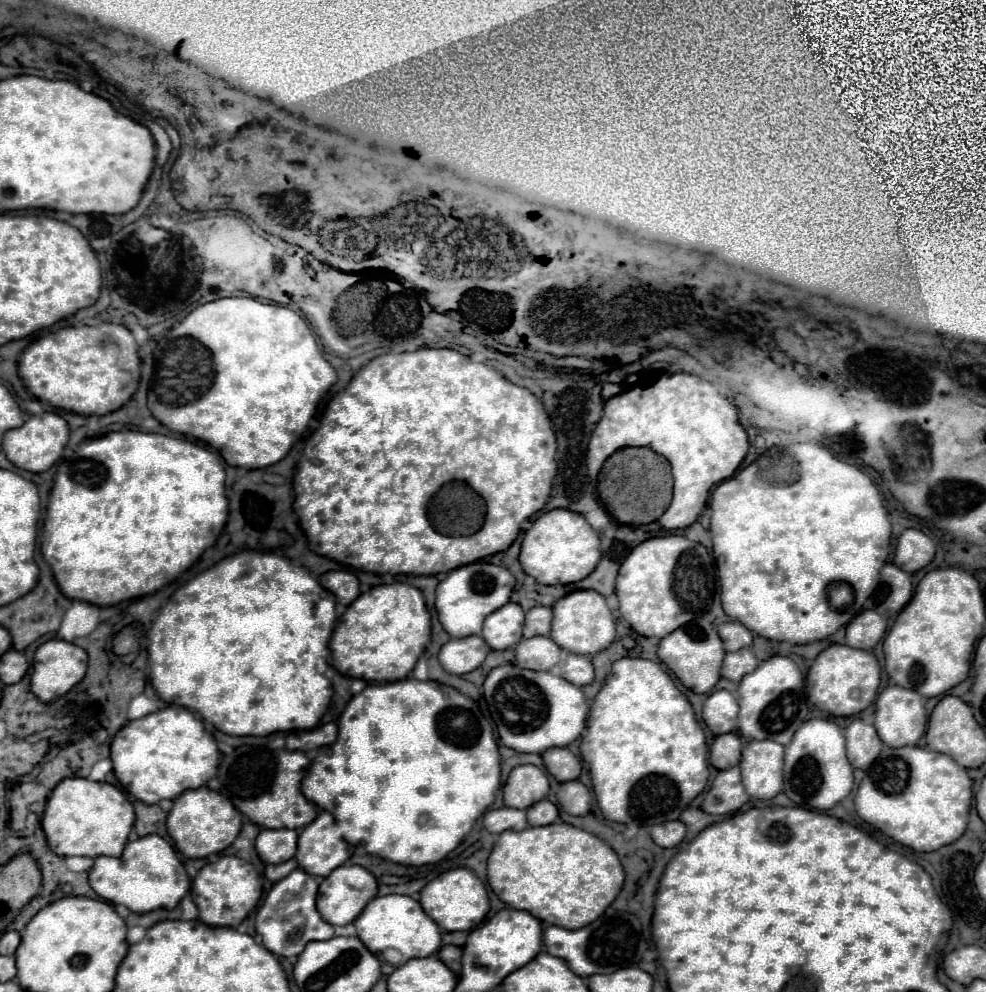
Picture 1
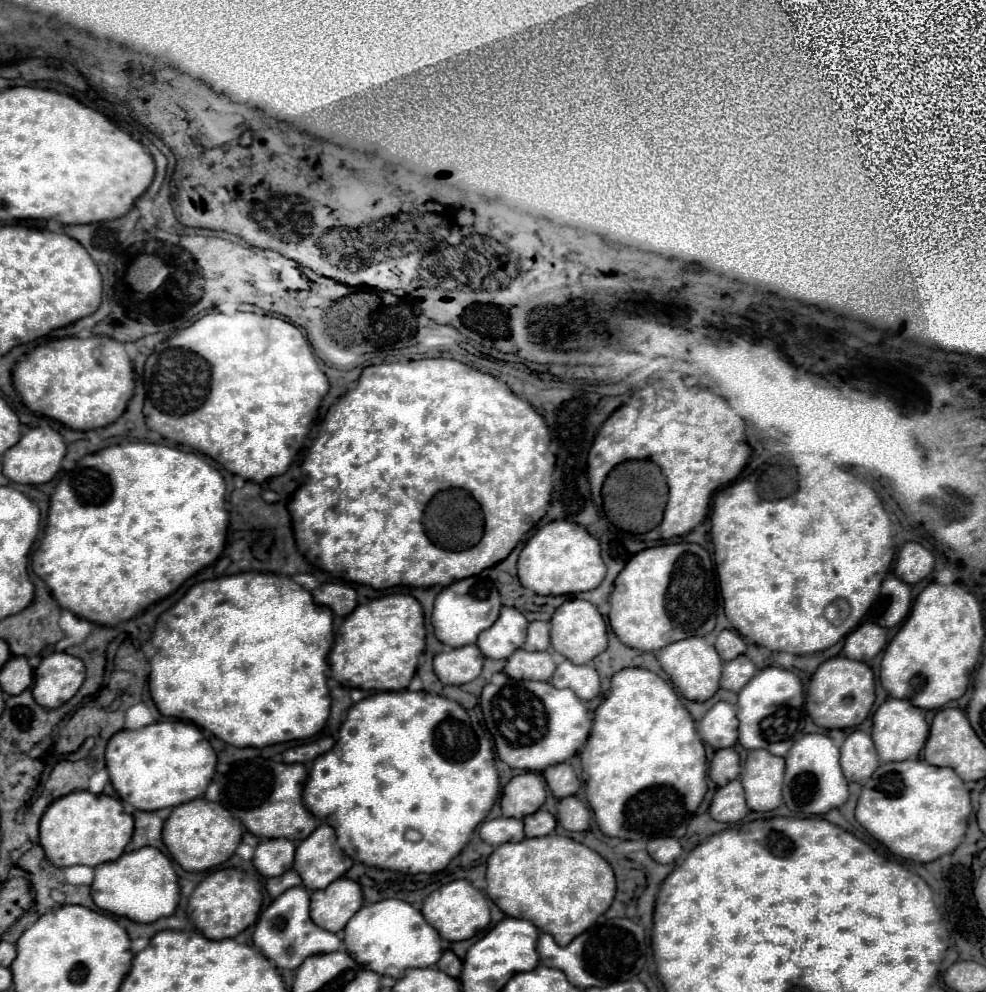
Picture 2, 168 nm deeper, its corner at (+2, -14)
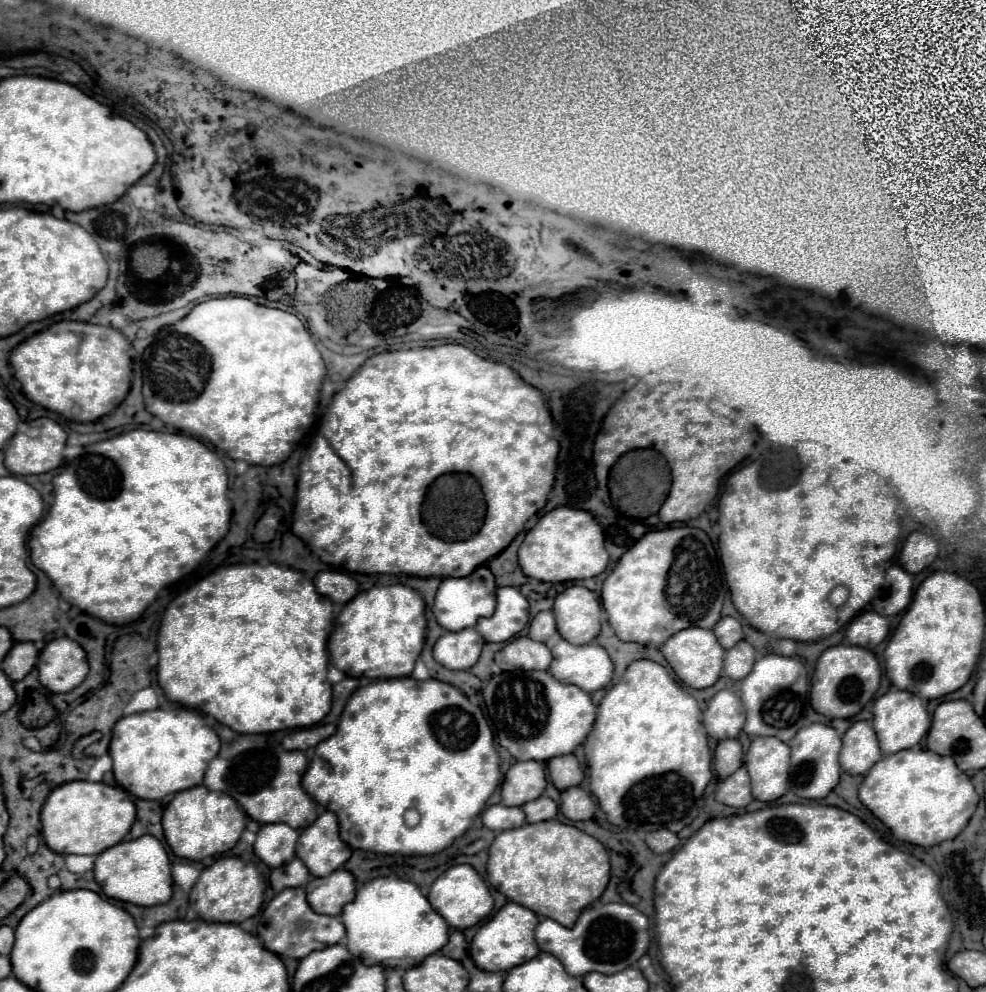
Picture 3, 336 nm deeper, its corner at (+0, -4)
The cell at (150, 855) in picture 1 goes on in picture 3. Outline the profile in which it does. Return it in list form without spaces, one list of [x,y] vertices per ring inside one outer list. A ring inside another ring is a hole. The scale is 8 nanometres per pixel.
[[[145,834],[129,842],[119,842],[107,848],[105,852],[101,852],[95,860],[93,874],[109,898],[131,902],[137,906],[165,904],[173,894],[171,862],[167,858],[163,844],[151,834]]]

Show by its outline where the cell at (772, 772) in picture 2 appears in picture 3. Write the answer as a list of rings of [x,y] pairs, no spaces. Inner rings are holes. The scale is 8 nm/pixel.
[[[775,736],[753,738],[745,754],[745,768],[751,776],[753,796],[763,802],[777,800],[787,792],[789,746]]]

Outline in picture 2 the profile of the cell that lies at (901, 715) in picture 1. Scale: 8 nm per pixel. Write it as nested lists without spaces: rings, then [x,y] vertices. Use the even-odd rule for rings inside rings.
[[[887,698],[873,714],[871,736],[877,746],[877,754],[881,762],[897,762],[897,760],[909,760],[911,756],[919,756],[921,748],[925,746],[927,734],[929,734],[929,726],[925,722],[923,710],[913,706],[909,700]]]

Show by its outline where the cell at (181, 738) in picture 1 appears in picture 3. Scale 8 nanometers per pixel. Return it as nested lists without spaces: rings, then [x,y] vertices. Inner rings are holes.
[[[183,706],[173,708],[173,710],[157,708],[149,712],[123,716],[113,726],[113,736],[111,736],[111,746],[109,746],[109,754],[113,758],[113,776],[117,784],[129,794],[143,800],[163,800],[165,796],[199,786],[203,782],[207,764],[217,756],[217,752],[219,752],[219,736],[215,734],[215,730],[205,724],[201,714]]]

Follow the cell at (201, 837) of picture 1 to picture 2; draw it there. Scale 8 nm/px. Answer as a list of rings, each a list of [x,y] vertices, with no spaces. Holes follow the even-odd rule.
[[[195,798],[193,802],[185,802],[173,808],[171,816],[165,820],[163,826],[163,842],[173,860],[183,870],[203,872],[227,862],[233,856],[235,848],[239,846],[243,832],[245,832],[243,824],[235,820],[231,812],[225,810],[221,804],[209,802],[205,798]]]

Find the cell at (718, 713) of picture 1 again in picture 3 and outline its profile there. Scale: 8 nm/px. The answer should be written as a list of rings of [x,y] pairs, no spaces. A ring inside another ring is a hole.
[[[731,690],[717,692],[703,712],[703,726],[715,740],[737,738],[745,724],[745,712],[739,694]]]

